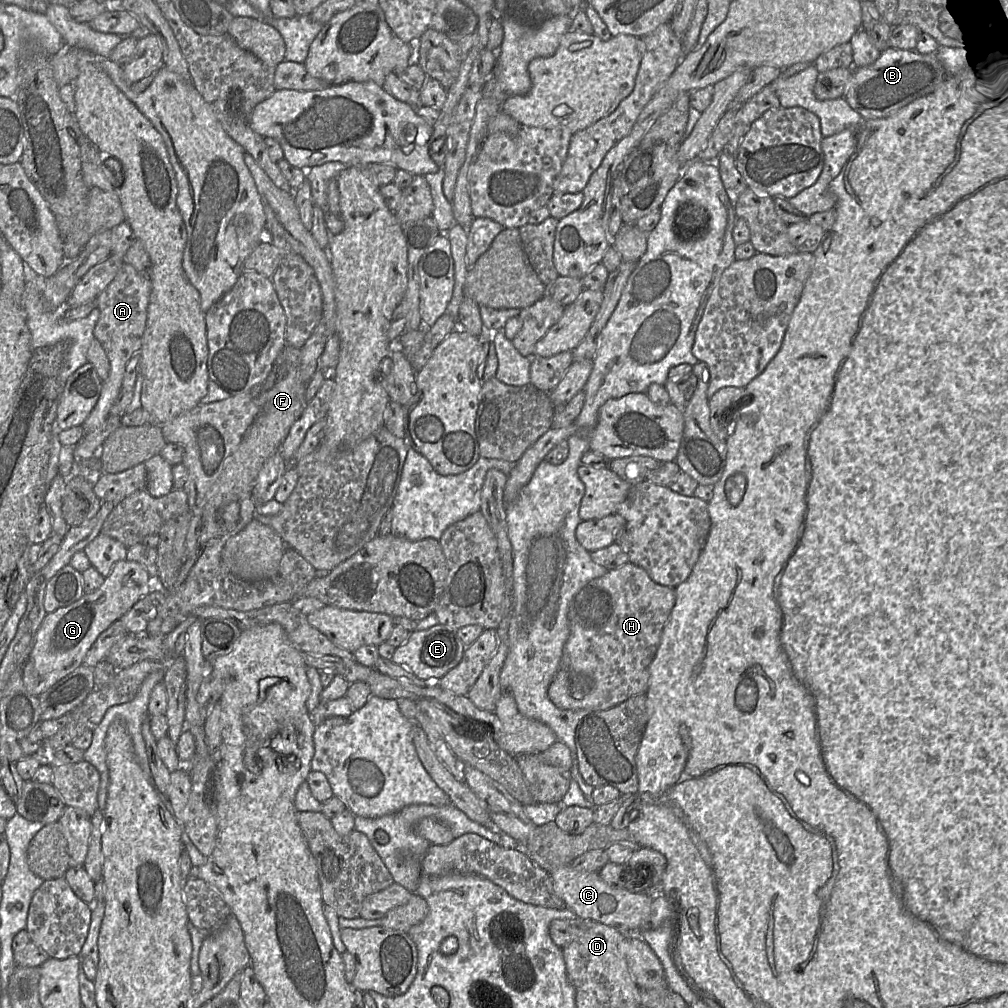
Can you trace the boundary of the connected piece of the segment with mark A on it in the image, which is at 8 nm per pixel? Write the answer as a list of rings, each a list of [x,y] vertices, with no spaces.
[[[123,263],[113,280],[96,298],[99,318],[93,335],[107,356],[110,370],[107,379],[102,383],[102,389],[95,406],[82,424],[83,438],[91,433],[97,433],[105,423],[110,409],[121,391],[127,362],[141,349],[150,292],[149,277],[140,274],[131,265]]]

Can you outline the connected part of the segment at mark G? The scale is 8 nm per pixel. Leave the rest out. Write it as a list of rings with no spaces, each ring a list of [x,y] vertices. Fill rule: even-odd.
[[[128,560],[118,561],[96,591],[83,595],[67,607],[47,613],[36,633],[29,657],[22,667],[23,683],[27,691],[39,697],[82,665],[97,637],[151,591],[149,577],[142,564]]]

